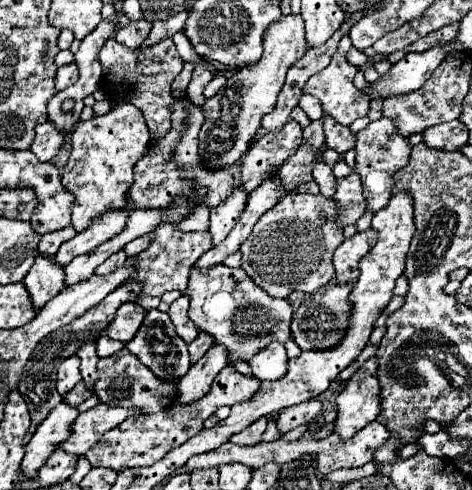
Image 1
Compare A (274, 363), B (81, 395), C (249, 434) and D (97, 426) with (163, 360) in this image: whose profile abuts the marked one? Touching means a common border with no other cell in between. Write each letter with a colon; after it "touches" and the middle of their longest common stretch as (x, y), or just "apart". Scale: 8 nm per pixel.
A: apart
B: apart
C: apart
D: apart

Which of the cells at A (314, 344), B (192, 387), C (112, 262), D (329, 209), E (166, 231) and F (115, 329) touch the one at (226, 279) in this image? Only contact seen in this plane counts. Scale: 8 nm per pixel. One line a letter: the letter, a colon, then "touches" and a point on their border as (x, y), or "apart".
A: touches (290, 325)
B: touches (225, 350)
C: apart
D: touches (260, 286)
E: touches (188, 279)
F: apart

